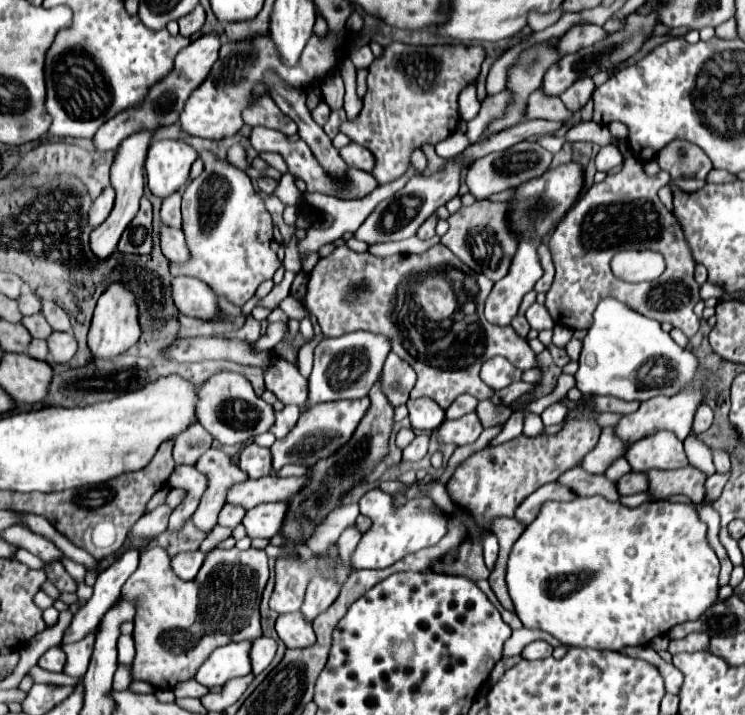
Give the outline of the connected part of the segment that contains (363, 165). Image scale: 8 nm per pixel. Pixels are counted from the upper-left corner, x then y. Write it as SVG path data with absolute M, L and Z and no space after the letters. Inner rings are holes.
M349 143L349 145L343 147L339 153L341 153L343 161L345 161L349 167L361 169L361 171L367 171L367 173L373 171L375 157L373 157L373 153L371 153L369 149L365 149L365 147L357 145L357 143Z

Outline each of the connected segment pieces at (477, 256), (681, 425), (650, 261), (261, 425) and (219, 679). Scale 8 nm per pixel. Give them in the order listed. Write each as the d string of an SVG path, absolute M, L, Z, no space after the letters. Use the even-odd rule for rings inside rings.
M475 201L471 207L461 207L455 215L449 217L449 231L441 237L441 243L449 247L465 265L473 271L489 277L491 281L499 281L507 275L511 259L517 251L517 239L507 227L507 205L493 201Z
M701 385L693 387L693 389L683 389L679 395L675 397L653 397L649 401L643 401L641 407L631 413L631 415L625 415L621 417L621 421L615 425L617 429L617 437L621 437L621 441L629 441L629 443L635 443L643 437L649 437L653 433L659 433L659 431L671 431L675 433L681 441L691 433L691 423L693 423L693 415L695 415L695 409L701 405L701 399L705 395L705 389Z
M619 251L611 261L611 269L629 283L653 281L665 271L665 261L657 251Z
M223 371L219 375L213 375L199 387L197 421L221 445L241 445L247 439L269 431L269 427L273 425L273 417L275 417L273 407L255 395L251 383L243 375Z
M251 641L217 647L199 667L195 679L205 687L221 687L229 679L249 675L251 673L249 649L251 649Z

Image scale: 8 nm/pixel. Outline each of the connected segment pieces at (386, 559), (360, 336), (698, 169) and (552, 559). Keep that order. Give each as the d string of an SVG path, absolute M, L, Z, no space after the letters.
M371 489L359 499L359 511L367 515L373 525L369 531L361 535L359 545L353 551L353 565L355 569L385 569L395 561L403 559L407 553L415 553L423 547L435 545L447 531L447 523L441 515L431 511L431 499L409 499L409 503L401 509L393 509L391 495Z
M355 331L319 341L313 355L313 371L309 375L309 403L303 411L323 401L365 397L381 375L385 357L389 355L389 339L369 331Z
M671 141L657 153L655 161L663 171L671 175L671 179L705 179L713 169L709 157L687 141Z
M577 497L569 503L557 503L549 501L541 507L541 513L533 523L529 523L523 531L523 535L515 541L511 555L509 555L509 569L507 569L507 585L509 595L515 605L515 613L519 611L519 619L523 627L529 629L541 629L557 637L561 643L571 647L591 647L591 649L611 649L619 651L623 647L633 645L647 645L651 639L667 635L667 631L679 623L695 621L717 601L717 577L719 577L719 559L715 551L707 543L707 525L699 519L697 511L691 505L683 503L671 503L671 501L651 501L641 503L639 507L631 509L621 503L605 501L603 497Z

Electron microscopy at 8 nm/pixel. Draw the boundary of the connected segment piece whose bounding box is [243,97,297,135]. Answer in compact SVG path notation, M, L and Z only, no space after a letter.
M261 97L249 109L245 109L243 111L243 121L249 127L261 125L261 127L267 127L267 129L281 131L285 135L295 135L297 133L297 125L285 113L281 113L281 109L275 105L275 101L271 97Z

